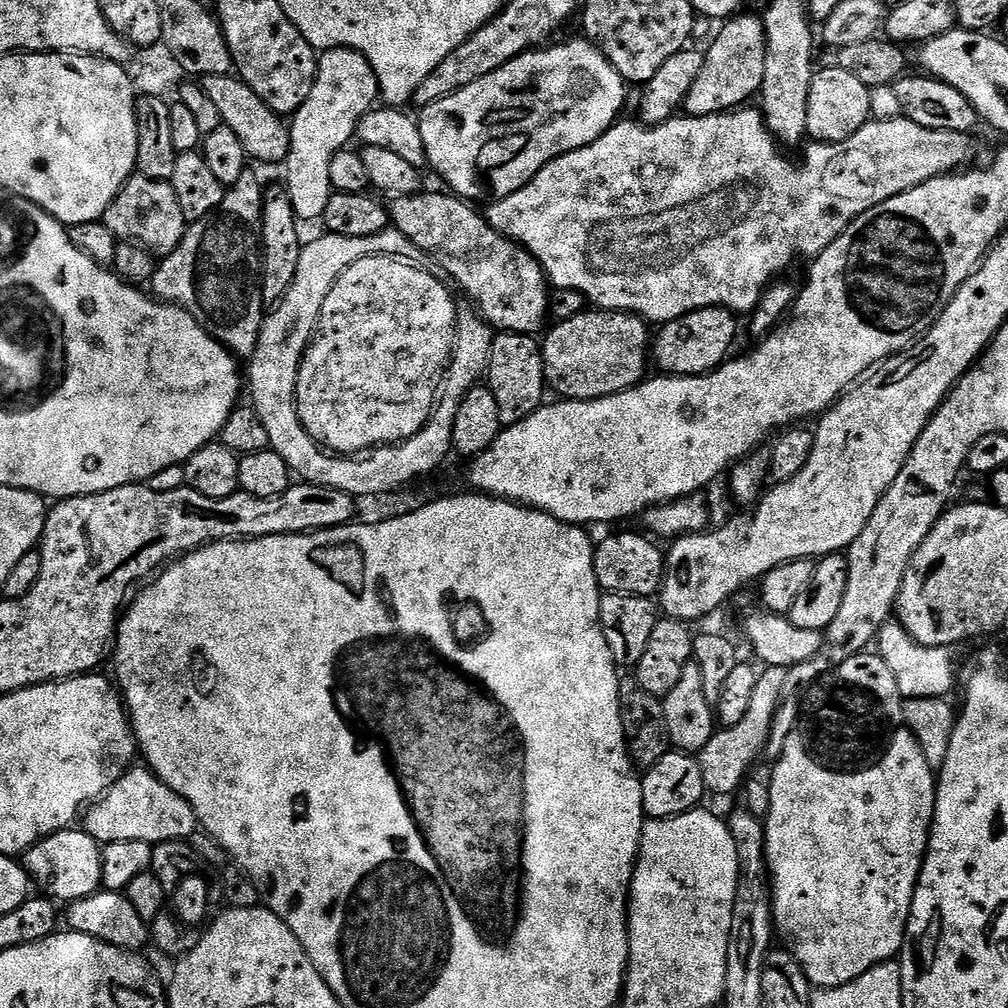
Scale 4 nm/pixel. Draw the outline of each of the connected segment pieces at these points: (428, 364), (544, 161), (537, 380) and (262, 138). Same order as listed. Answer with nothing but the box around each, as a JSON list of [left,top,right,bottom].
[[296,256,458,454],[419,39,626,202],[486,332,545,425],[199,74,290,165]]

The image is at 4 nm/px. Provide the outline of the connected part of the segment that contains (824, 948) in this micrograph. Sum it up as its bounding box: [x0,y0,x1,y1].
[763,730,937,988]

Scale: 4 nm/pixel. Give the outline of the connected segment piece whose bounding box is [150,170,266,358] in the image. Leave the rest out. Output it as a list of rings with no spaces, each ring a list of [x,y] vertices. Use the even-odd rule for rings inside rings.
[[[244,172],[238,182],[230,185],[217,211],[201,220],[193,220],[185,227],[182,242],[157,263],[156,273],[150,281],[151,295],[166,304],[176,304],[179,308],[186,309],[214,339],[228,347],[228,351],[237,358],[252,357],[266,315],[260,250],[264,188],[254,172]]]

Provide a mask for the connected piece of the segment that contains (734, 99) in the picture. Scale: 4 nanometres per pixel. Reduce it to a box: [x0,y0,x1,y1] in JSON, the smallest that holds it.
[683,14,766,116]

